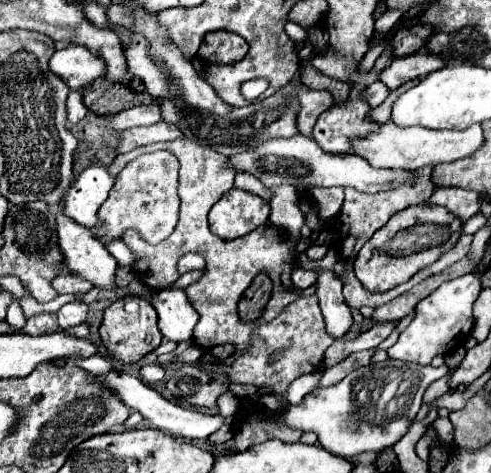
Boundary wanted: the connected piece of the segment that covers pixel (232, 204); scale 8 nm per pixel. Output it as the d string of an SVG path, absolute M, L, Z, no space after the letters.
M230 189L210 209L210 231L222 239L238 239L256 227L268 223L270 205L248 191Z

